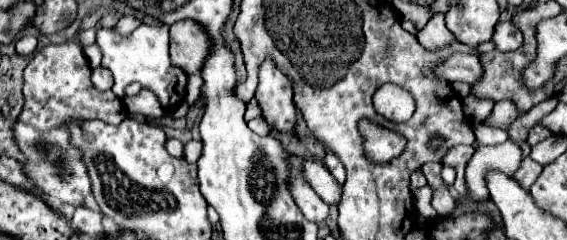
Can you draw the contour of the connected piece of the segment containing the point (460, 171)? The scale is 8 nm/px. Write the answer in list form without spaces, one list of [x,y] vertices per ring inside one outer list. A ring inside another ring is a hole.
[[[456,146],[452,150],[448,150],[442,158],[444,166],[454,168],[456,172],[456,182],[454,182],[454,190],[458,194],[466,194],[466,186],[464,186],[464,168],[468,158],[474,154],[474,146]]]

